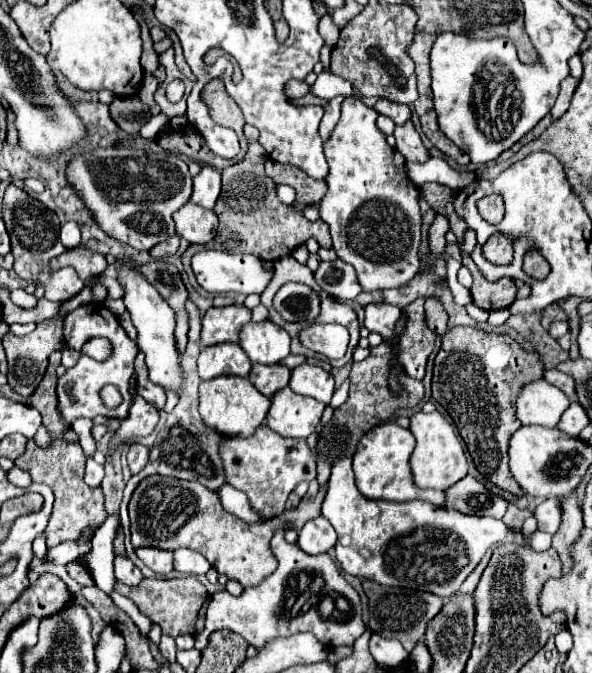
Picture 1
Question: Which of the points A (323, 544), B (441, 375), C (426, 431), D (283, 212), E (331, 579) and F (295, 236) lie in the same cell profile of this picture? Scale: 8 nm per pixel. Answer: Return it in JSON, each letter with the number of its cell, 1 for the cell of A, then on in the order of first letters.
{"A":1,"B":2,"C":3,"D":4,"E":5,"F":4}

